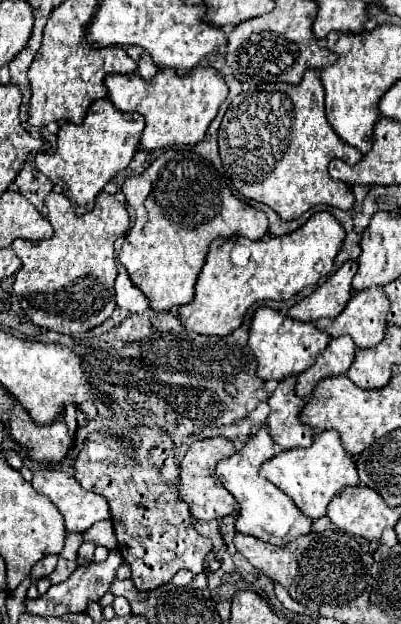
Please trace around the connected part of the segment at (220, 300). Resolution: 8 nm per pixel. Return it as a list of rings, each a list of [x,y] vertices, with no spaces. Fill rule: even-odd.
[[[314,214],[302,228],[292,234],[266,240],[222,238],[210,244],[206,264],[196,282],[192,304],[180,306],[178,316],[188,332],[206,336],[228,336],[240,328],[246,310],[262,300],[288,300],[302,288],[316,284],[332,268],[336,254],[344,242],[344,228],[328,214]]]

